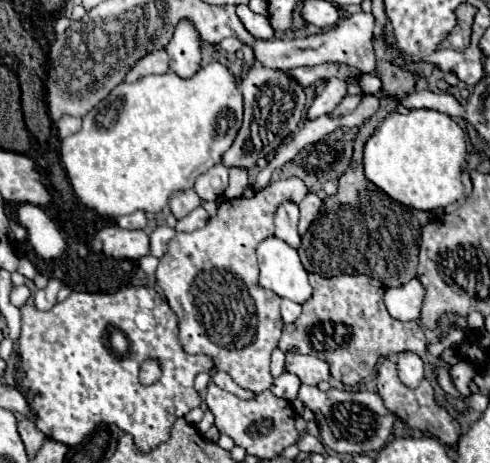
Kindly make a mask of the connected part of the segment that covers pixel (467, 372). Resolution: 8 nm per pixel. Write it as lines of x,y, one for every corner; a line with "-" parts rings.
465,361
449,365
449,373
454,381
454,386
463,396
470,396
471,391
468,387
474,377
474,370

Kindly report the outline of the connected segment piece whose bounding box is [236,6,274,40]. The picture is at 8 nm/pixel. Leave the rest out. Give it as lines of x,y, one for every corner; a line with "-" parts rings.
238,6
236,12
238,12
238,18
242,20
244,28
246,28
252,36
256,36
256,38
260,38
260,40
270,40
270,38
274,36
274,30
272,30
272,26
270,26
270,22
268,22
266,16
254,14
248,6

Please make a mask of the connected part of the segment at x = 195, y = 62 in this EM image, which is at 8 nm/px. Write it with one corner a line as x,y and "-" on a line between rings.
190,22
178,24
166,52
170,56
170,70
180,78
192,78
200,70
200,38

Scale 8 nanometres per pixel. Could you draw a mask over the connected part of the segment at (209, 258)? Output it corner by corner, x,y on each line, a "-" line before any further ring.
292,176
278,182
270,182
262,192
252,198
224,200
218,206
218,216
190,234
176,234
168,244
168,252
160,258
156,268
156,282
166,294
166,302
178,316
178,338
186,354
204,354
212,358
214,368
232,376
232,380
256,394
270,389
270,354
278,346
284,322
280,316
280,298
272,290
258,286
258,260
256,246
274,234
274,214
282,202
300,204
308,194
306,184

